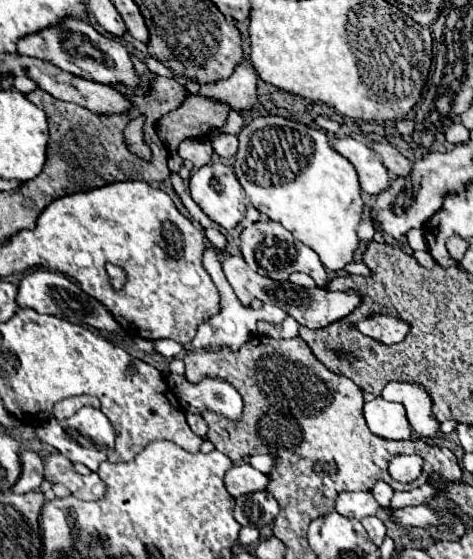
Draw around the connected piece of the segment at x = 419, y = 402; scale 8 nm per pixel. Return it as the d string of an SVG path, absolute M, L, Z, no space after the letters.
M392 381L382 389L386 401L398 401L406 409L408 423L422 437L434 437L440 429L440 423L432 415L432 399L420 383Z

